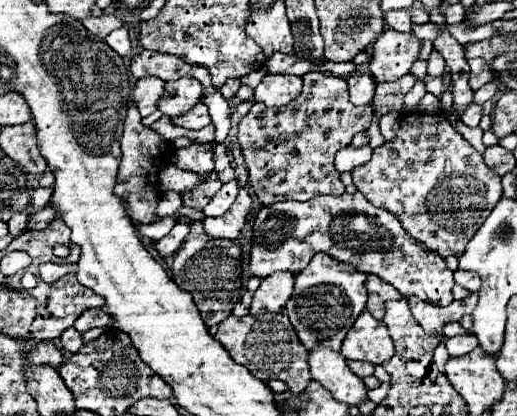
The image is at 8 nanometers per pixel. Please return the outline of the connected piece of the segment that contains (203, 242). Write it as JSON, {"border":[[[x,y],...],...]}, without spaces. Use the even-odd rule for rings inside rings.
{"border":[[[201,221],[191,225],[191,233],[183,241],[181,249],[171,257],[171,261],[167,259],[167,263],[171,263],[169,269],[173,281],[193,295],[193,301],[207,327],[219,325],[223,319],[227,319],[233,311],[233,305],[245,291],[241,283],[241,245],[237,241],[209,237]]]}

